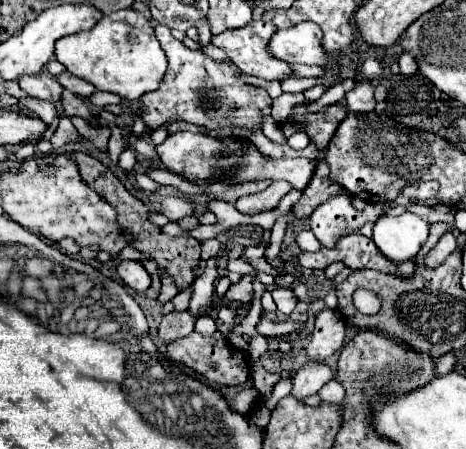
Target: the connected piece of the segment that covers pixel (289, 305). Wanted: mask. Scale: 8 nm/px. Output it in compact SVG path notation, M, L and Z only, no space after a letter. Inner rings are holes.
M276 288L276 290L272 290L272 296L282 314L290 314L294 310L294 306L298 304L298 298L294 296L294 292L290 288Z

